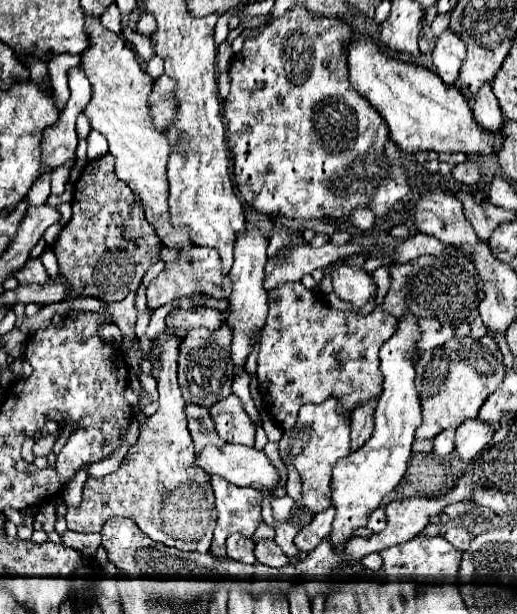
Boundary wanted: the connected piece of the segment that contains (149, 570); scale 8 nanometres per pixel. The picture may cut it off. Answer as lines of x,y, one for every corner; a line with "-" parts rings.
112,518
104,524
102,546
106,548
108,562
112,562
122,576
128,578
242,578
242,580
268,580
268,566
264,564
240,564
230,558
216,558
200,552
180,552
154,542
150,536
128,518

